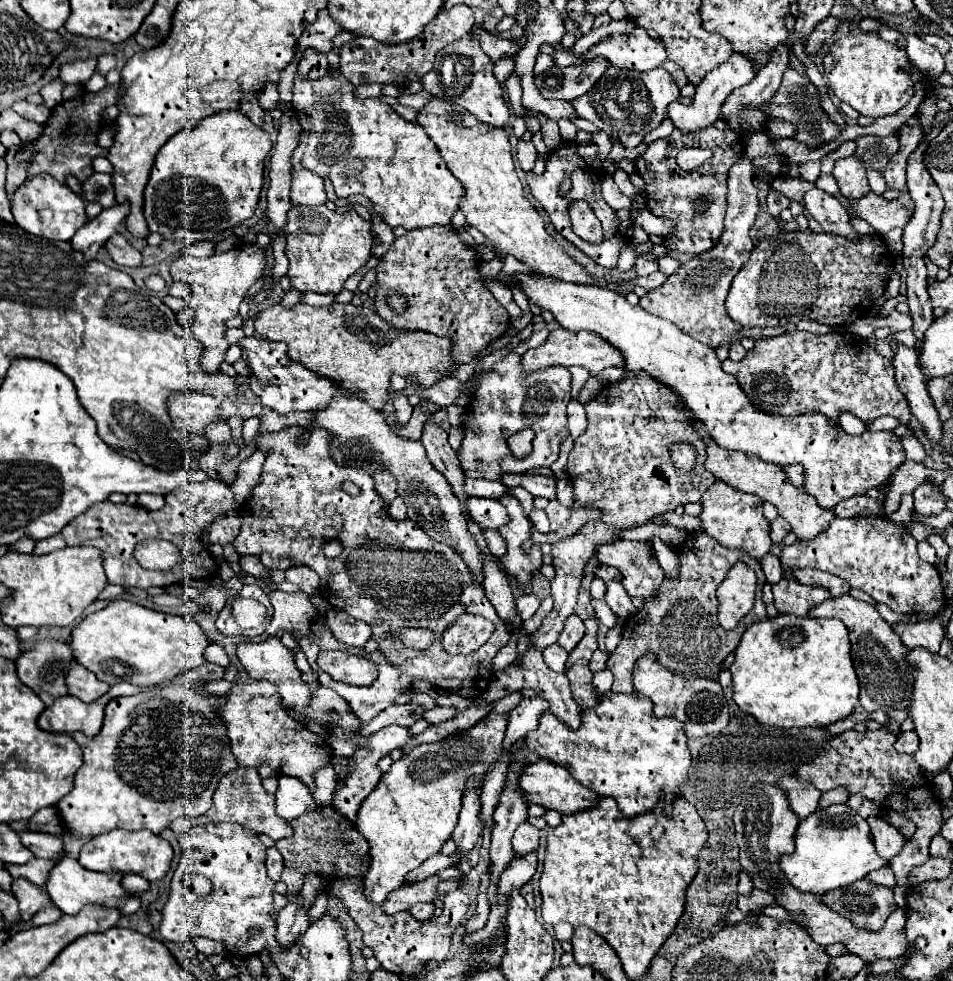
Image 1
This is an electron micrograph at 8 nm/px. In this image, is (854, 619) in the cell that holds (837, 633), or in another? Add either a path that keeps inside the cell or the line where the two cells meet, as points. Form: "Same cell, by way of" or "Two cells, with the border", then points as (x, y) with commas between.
Two cells, with the border (807, 617), (837, 618), (848, 628), (852, 660), (856, 674), (859, 676), (861, 688), (859, 706)

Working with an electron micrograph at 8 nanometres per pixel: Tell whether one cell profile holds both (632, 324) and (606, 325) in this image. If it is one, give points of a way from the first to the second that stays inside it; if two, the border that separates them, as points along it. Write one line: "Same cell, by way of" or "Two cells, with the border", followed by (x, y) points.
Same cell, by way of (619, 322)

